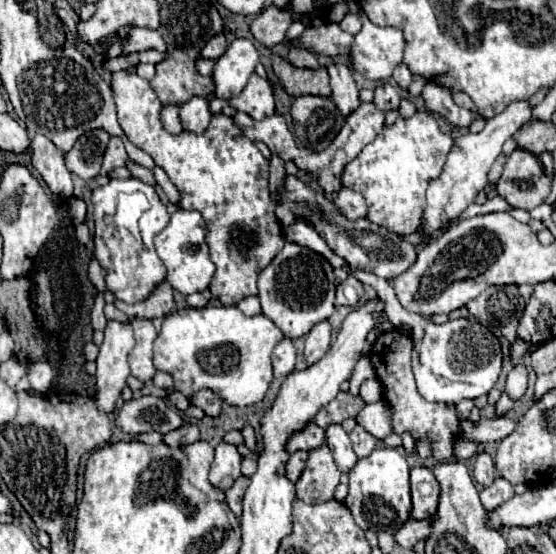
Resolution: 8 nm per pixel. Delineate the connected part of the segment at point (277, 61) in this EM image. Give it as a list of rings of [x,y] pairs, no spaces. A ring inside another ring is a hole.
[[[271,56],[271,60],[273,60],[273,72],[279,78],[279,82],[287,94],[291,94],[291,96],[305,96],[305,94],[331,96],[327,68],[323,68],[323,66],[317,70],[295,68],[281,56]]]

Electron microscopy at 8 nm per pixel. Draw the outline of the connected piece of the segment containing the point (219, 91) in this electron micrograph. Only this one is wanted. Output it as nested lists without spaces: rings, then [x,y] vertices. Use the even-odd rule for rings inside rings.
[[[237,38],[229,44],[227,52],[215,60],[215,94],[219,98],[231,98],[245,88],[245,82],[255,72],[259,52],[247,38]]]

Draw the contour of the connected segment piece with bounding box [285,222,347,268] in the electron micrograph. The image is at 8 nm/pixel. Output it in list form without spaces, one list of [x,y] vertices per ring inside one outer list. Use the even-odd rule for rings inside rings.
[[[295,222],[293,226],[287,226],[285,228],[285,238],[291,240],[291,242],[297,242],[301,246],[311,248],[313,252],[323,254],[331,262],[333,268],[347,266],[347,262],[343,258],[339,258],[337,254],[333,254],[333,250],[329,250],[329,246],[325,246],[325,240],[307,222]]]

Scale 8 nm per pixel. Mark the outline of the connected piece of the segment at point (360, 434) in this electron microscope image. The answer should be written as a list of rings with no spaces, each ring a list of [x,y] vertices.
[[[355,426],[353,430],[351,430],[351,442],[353,442],[353,450],[355,450],[355,454],[359,456],[359,458],[365,458],[365,456],[369,456],[373,450],[375,450],[375,446],[377,446],[377,438],[373,438],[363,426]]]

